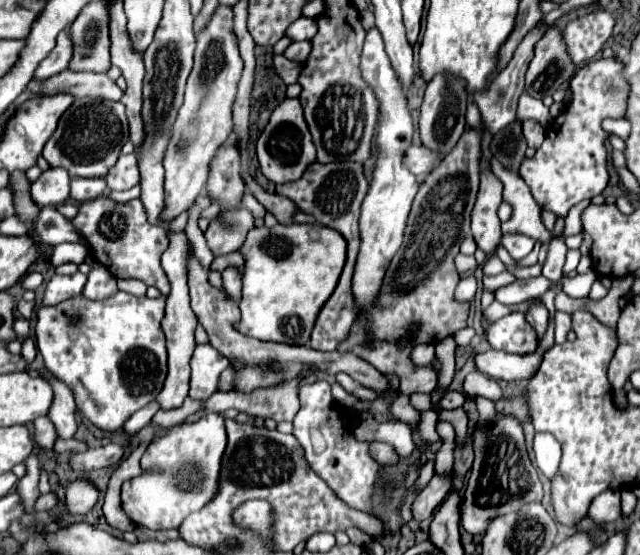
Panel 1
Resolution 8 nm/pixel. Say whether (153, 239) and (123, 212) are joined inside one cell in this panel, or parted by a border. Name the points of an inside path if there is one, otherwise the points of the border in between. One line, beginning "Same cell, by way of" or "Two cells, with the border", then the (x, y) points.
Same cell, by way of (149, 239)

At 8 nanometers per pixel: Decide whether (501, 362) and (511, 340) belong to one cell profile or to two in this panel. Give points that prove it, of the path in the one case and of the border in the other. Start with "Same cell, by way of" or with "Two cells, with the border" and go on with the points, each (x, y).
Two cells, with the border (492, 348), (499, 351), (505, 351), (505, 353), (528, 355), (534, 353), (538, 349), (539, 342)

